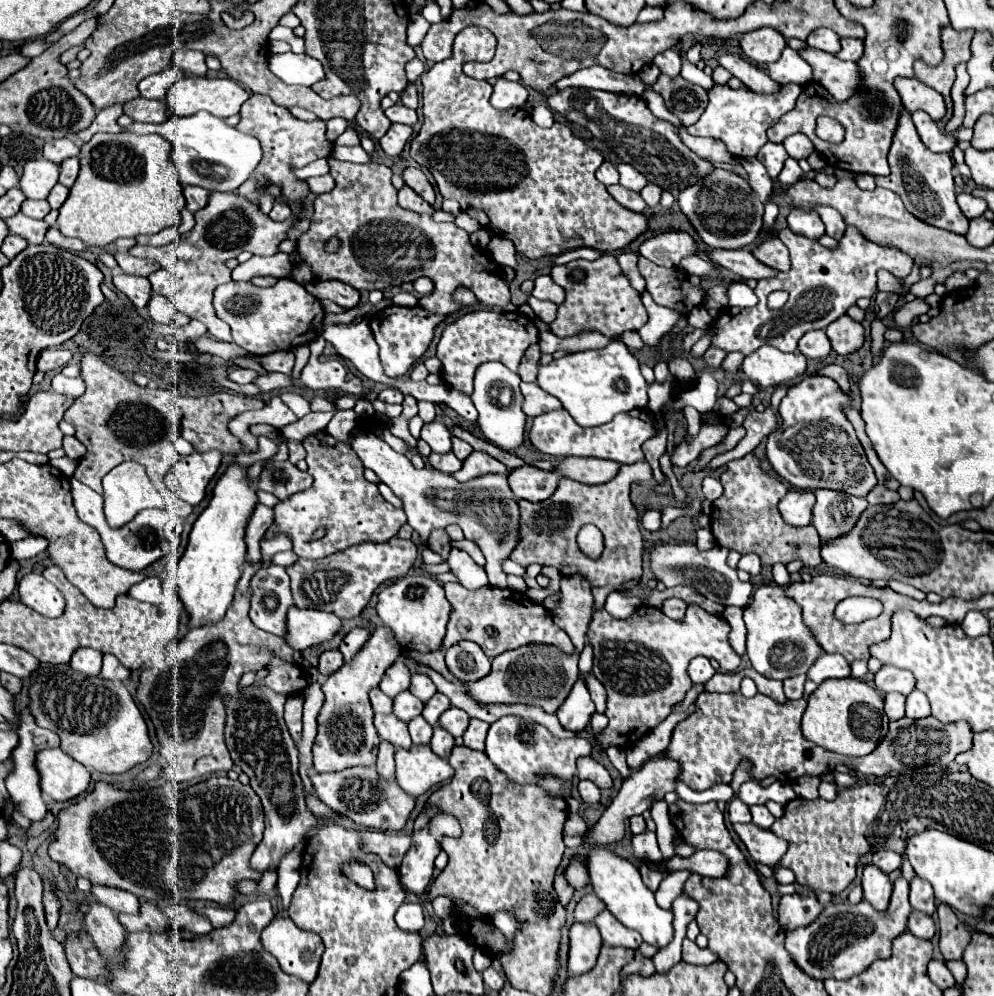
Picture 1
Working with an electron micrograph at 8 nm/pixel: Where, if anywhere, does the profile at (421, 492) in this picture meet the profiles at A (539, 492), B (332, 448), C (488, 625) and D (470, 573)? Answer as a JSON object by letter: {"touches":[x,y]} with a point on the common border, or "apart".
{"A":{"touches":[511,489]},"B":{"touches":[356,454]},"C":{"touches":[497,586]},"D":{"touches":[487,575]}}

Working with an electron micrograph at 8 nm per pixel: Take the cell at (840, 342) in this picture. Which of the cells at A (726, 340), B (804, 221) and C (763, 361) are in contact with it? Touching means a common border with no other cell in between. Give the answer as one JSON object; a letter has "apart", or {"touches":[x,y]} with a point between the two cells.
{"A":{"touches":[834,320]},"B":"apart","C":"apart"}

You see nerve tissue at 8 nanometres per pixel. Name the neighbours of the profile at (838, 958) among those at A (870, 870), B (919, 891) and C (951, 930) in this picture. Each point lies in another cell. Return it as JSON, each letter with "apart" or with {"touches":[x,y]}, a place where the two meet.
{"A":{"touches":[887,905]},"B":{"touches":[908,897]},"C":"apart"}

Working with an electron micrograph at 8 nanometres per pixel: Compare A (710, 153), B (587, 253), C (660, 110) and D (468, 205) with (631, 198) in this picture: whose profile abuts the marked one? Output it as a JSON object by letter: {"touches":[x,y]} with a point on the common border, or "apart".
{"A":"apart","B":"apart","C":"apart","D":{"touches":[619,202]}}

